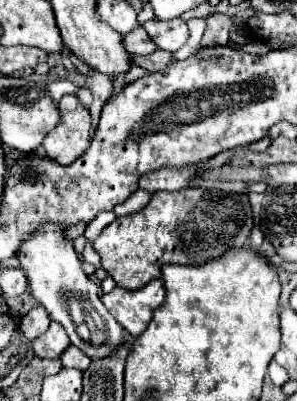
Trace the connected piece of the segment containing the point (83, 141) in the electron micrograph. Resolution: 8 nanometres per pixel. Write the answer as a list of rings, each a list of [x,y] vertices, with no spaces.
[[[63,96],[59,102],[61,122],[59,126],[47,134],[43,140],[43,148],[49,160],[57,164],[71,164],[91,144],[91,118],[89,110],[77,100],[77,96]]]

